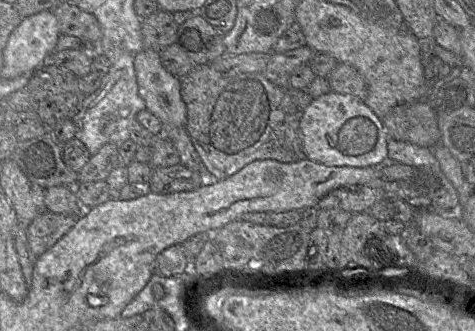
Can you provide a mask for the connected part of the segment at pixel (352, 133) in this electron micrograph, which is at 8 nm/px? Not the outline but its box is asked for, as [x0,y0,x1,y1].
[300,92,389,167]

